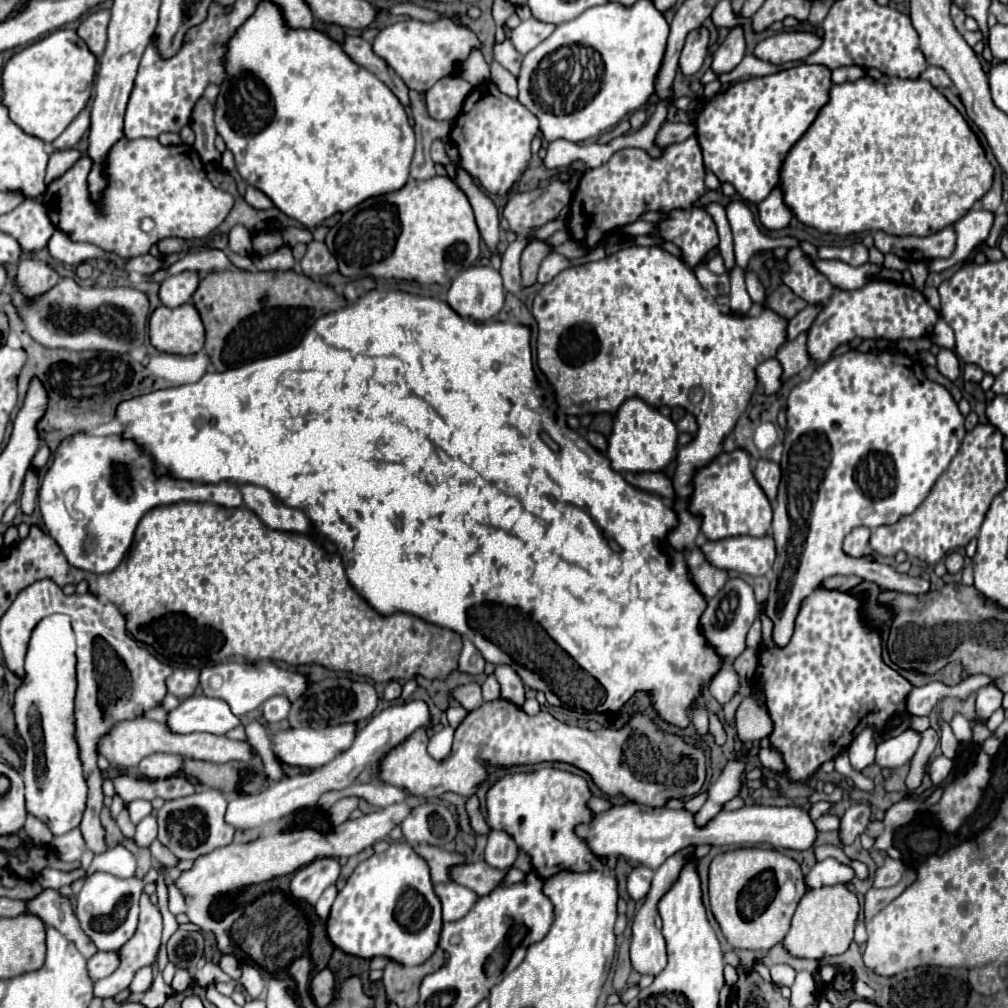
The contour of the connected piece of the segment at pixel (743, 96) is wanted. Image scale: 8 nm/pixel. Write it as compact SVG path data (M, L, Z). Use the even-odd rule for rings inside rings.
M796 66L794 70L784 70L784 72L770 74L770 76L762 76L762 78L748 78L748 80L744 80L744 82L738 82L738 84L730 86L730 88L728 88L724 94L720 94L720 96L714 96L714 94L718 92L718 80L706 84L706 86L704 86L704 96L706 96L708 104L706 104L704 112L702 112L702 114L698 116L698 120L696 120L696 126L698 126L696 138L698 138L700 148L702 148L702 152L704 152L704 166L706 166L706 170L714 172L720 182L730 182L730 184L736 188L736 192L742 196L744 202L760 204L760 202L776 188L776 184L778 184L778 180L780 180L780 164L784 162L786 154L788 154L790 148L800 140L800 136L808 130L808 126L814 122L814 118L816 118L816 114L820 112L820 108L828 102L828 90L830 90L830 86L832 86L832 80L830 80L830 70L826 70L826 66Z

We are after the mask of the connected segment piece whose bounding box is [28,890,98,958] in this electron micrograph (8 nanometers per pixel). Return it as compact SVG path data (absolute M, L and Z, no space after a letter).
M44 890L38 898L30 900L28 906L30 906L30 912L36 914L44 924L54 926L68 940L72 940L84 958L92 958L98 952L94 942L80 928L68 898L64 898L58 890Z

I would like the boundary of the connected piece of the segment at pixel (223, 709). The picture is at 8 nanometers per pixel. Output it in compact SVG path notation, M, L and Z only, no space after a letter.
M190 696L180 702L178 708L170 710L166 716L166 726L174 734L190 732L208 732L208 734L226 734L236 728L240 720L230 714L226 702L206 696Z

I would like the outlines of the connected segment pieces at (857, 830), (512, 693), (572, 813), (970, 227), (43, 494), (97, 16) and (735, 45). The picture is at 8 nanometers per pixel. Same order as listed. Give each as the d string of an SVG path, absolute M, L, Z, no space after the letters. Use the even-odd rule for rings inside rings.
M852 804L840 818L840 842L842 846L852 844L868 826L870 808L862 804Z
M506 664L496 666L494 676L498 678L500 686L502 686L502 698L514 702L516 706L524 704L524 684L520 680L520 676Z
M558 768L508 774L486 794L488 824L496 830L510 830L518 846L530 854L534 872L544 880L550 878L554 870L562 870L562 866L586 870L586 866L594 866L598 858L590 854L582 842L578 842L574 826L578 822L586 822L586 818L592 818L592 812L586 806L590 798L592 792L584 778Z
M972 208L966 216L962 216L954 224L954 230L958 234L958 252L954 250L954 254L950 258L931 260L928 270L941 272L958 262L968 260L972 250L988 238L992 222L994 222L994 214L990 214L988 210L982 210L982 208Z
M76 434L74 438L66 438L66 442L62 442L58 446L58 450L54 452L54 460L48 468L48 472L42 478L40 484L40 492L38 492L38 506L44 518L44 526L46 532L56 540L56 544L60 546L60 550L64 552L66 560L80 570L88 570L94 574L106 574L110 570L114 570L120 560L124 558L124 554L128 552L132 538L134 538L134 530L140 522L140 518L144 516L144 512L156 508L156 506L166 506L174 502L212 502L224 508L240 508L244 506L240 488L236 484L230 482L220 482L220 484L200 484L200 482L182 482L182 480L174 480L170 476L160 476L156 478L154 474L154 462L150 456L142 454L138 450L138 446L130 440L124 440L120 436L86 436L86 434ZM70 488L78 488L80 490L80 510L78 514L82 514L82 518L74 518L70 516L66 504L64 504L64 496Z
M96 10L96 12L90 12L76 28L76 34L86 42L88 50L96 58L102 56L104 46L106 46L108 20L110 20L110 10Z
M734 26L728 34L728 38L722 42L722 46L716 50L714 60L712 60L712 72L716 76L732 72L744 58L744 38L742 38L742 28Z

